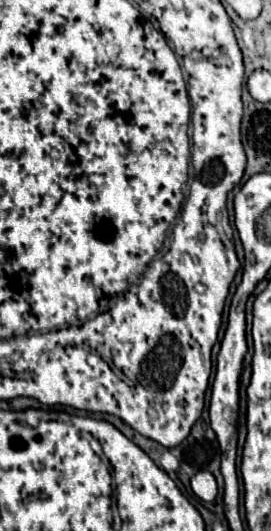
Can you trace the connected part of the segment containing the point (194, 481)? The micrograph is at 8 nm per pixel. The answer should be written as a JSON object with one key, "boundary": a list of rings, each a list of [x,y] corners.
{"boundary":[[[198,471],[192,479],[190,479],[192,491],[202,499],[202,501],[214,501],[218,495],[218,485],[216,479],[210,471]]]}

